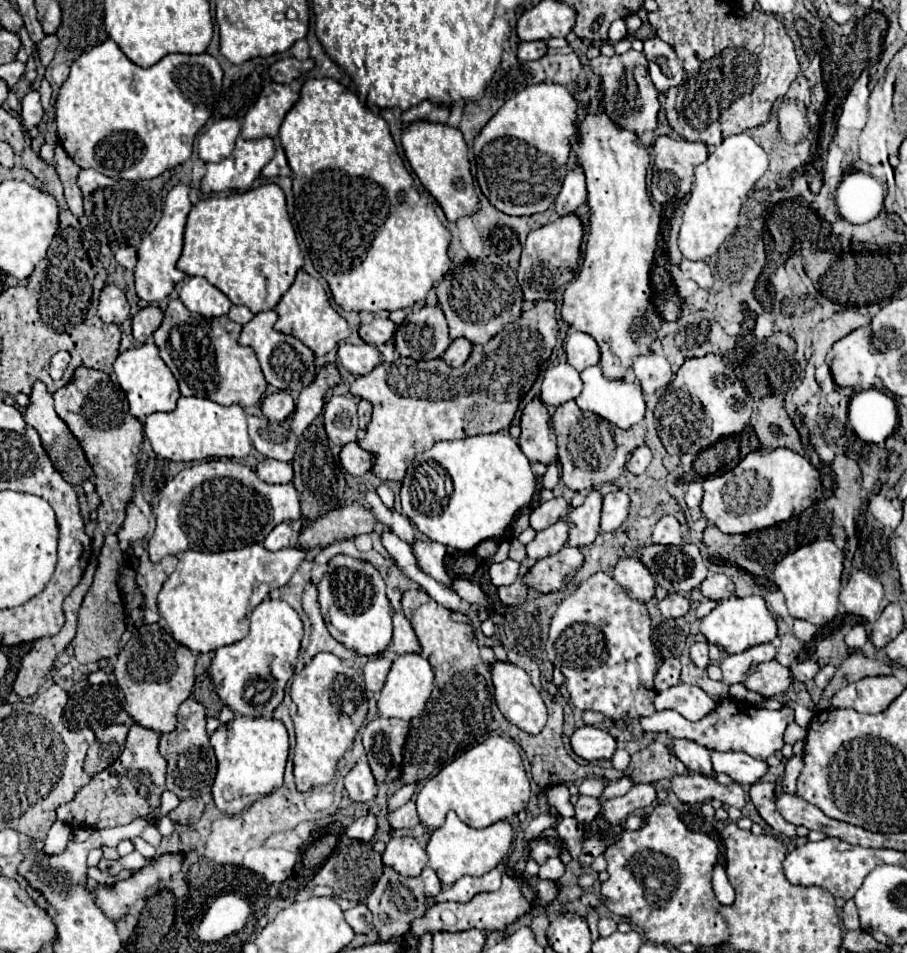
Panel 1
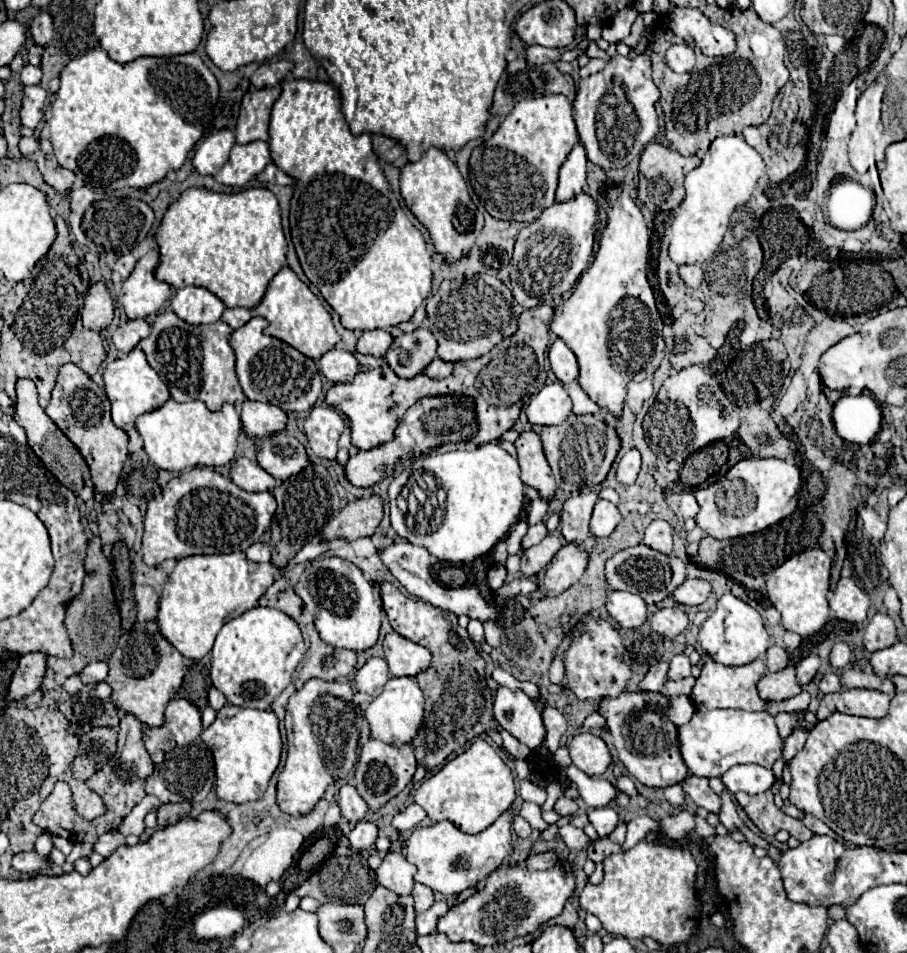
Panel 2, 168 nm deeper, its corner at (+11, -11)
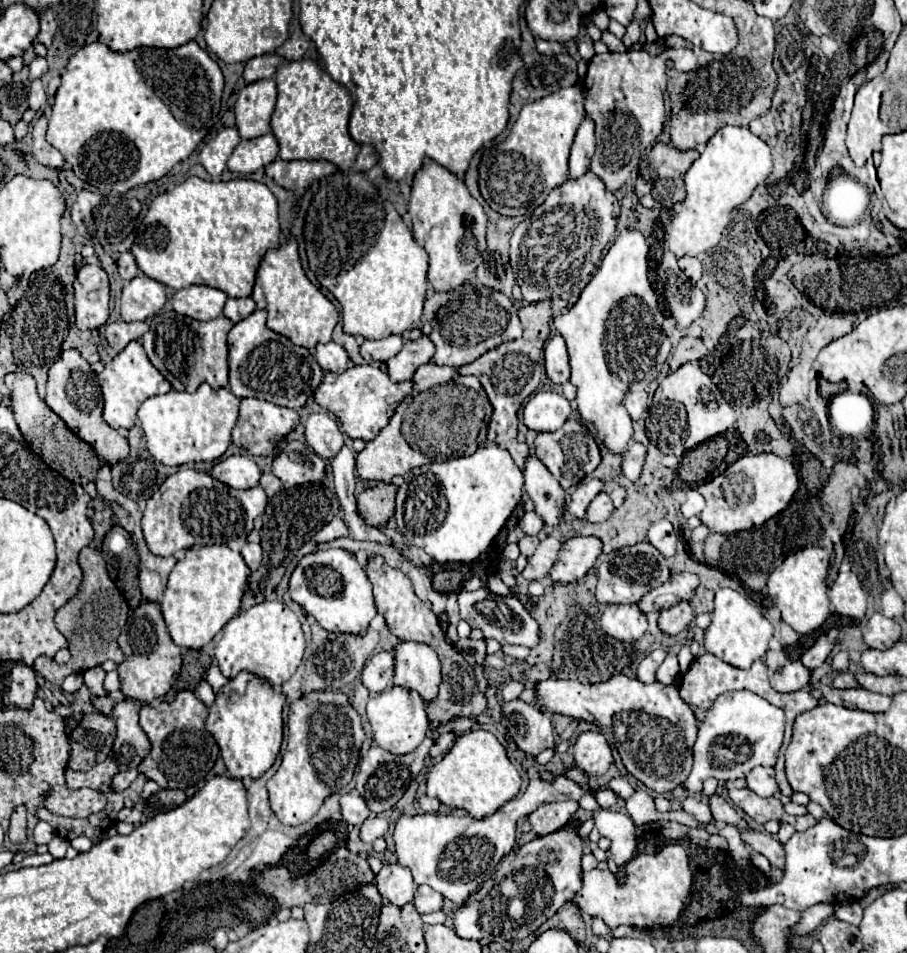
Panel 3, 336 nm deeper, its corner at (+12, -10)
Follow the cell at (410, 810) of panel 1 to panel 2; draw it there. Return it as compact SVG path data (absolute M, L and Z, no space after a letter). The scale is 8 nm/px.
M409 804L401 814L397 814L393 818L393 826L399 830L399 832L405 832L405 830L413 830L417 828L423 820L425 820L425 810L419 806L419 804Z

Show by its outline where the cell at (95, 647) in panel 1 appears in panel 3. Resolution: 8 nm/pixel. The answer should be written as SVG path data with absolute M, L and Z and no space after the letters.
M84 547L80 551L80 567L84 573L80 591L56 613L56 627L68 639L68 649L72 653L72 659L64 665L58 665L52 657L44 657L44 655L34 661L36 673L40 673L44 679L52 681L54 685L60 685L68 675L84 673L86 669L96 667L98 663L102 663L106 659L112 659L116 663L120 663L124 659L116 639L120 635L120 629L126 623L129 607L126 605L124 597L120 595L120 591L116 589L114 581L110 579L108 571L106 571L106 561L98 549Z

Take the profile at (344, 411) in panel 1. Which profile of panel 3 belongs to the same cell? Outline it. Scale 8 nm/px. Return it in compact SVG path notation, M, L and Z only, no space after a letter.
M312 413L306 423L306 445L312 447L322 459L332 459L344 445L344 435L338 421L328 413Z

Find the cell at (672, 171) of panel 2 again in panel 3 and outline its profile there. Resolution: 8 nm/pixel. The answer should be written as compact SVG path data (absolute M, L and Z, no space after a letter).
M656 143L652 147L652 151L646 155L646 159L640 161L640 175L636 181L636 195L640 199L640 203L648 209L652 207L672 207L676 203L680 203L686 197L684 191L684 173L688 171L688 167L698 159L698 151L680 151L674 149L666 143Z

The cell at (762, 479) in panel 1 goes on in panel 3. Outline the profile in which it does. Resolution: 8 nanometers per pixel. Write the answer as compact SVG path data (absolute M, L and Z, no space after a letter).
M772 453L744 455L730 465L722 475L698 487L706 499L706 507L700 513L700 521L712 533L736 533L758 527L784 511L798 491L798 470L789 459Z

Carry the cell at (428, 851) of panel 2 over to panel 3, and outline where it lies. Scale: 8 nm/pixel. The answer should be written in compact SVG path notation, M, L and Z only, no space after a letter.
M560 775L552 783L530 779L522 797L510 799L488 819L476 821L472 817L460 817L452 813L400 817L394 829L398 863L412 871L416 885L426 883L452 903L462 905L472 893L482 887L484 879L494 873L494 867L500 863L500 859L512 851L516 823L520 817L528 817L532 811L548 801L578 801L582 795L584 791L574 781Z

